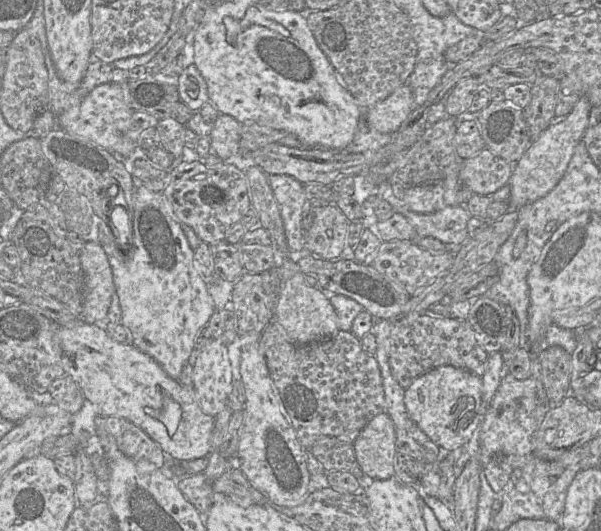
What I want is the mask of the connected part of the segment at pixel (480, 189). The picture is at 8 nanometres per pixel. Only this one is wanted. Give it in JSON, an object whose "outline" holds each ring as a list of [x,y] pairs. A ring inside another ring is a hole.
{"outline":[[[484,148],[462,161],[459,178],[475,194],[490,196],[510,182],[513,165]]]}

